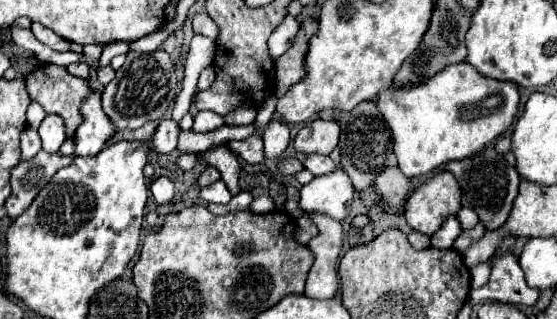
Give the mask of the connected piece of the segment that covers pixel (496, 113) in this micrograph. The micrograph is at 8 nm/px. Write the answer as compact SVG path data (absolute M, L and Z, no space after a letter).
M467 62L447 66L429 82L379 94L377 106L391 126L393 150L399 168L409 178L427 176L445 162L467 158L503 134L519 110L519 92L513 82L483 78Z

